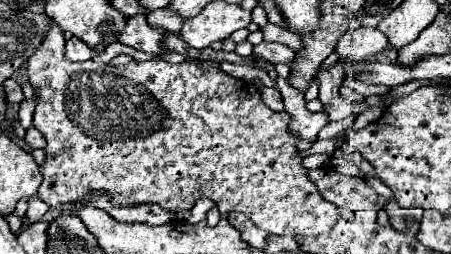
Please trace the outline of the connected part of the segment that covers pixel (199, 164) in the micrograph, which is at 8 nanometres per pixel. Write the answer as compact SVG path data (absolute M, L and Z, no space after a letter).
M49 22L49 30L45 34L45 40L35 50L35 54L27 60L29 82L39 90L39 102L37 102L37 108L33 114L33 126L37 130L41 130L41 134L47 140L47 144L43 146L45 162L39 164L43 182L41 182L37 194L49 206L49 210L71 208L71 206L85 208L89 204L91 192L105 192L105 194L109 194L111 204L119 206L119 208L135 206L135 204L159 204L163 210L171 210L171 212L189 210L189 208L193 208L193 204L199 198L211 198L211 200L215 200L215 204L221 208L223 214L237 210L237 212L245 214L247 218L251 218L257 228L267 230L277 236L317 236L317 234L329 232L333 228L333 224L337 222L337 218L339 218L337 206L333 206L331 202L325 202L321 198L321 194L317 192L313 182L309 182L309 178L307 178L307 170L303 168L303 158L297 156L297 148L295 148L297 138L287 132L289 114L287 112L273 112L271 108L267 108L261 100L259 88L253 82L243 82L243 80L231 78L229 74L221 72L219 68L199 68L189 62L169 64L163 60L149 60L149 62L131 60L125 66L111 66L111 64L103 64L99 60L87 60L81 64L73 64L73 62L65 60L63 46L65 46L65 38L63 38L61 28L55 22Z

